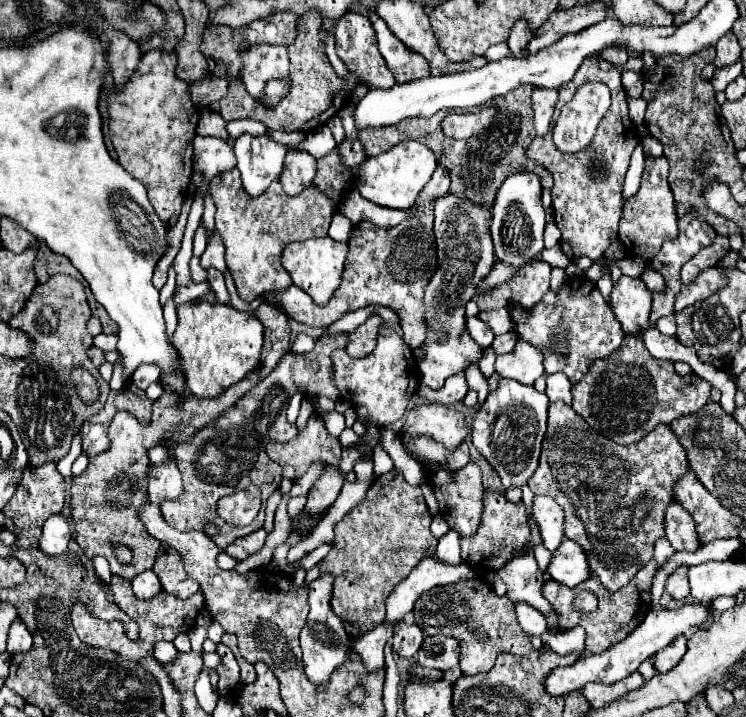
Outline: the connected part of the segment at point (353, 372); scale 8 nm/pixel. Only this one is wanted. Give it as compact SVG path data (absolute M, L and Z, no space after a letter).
M382 326L376 348L366 358L352 360L344 350L334 350L330 358L334 384L340 390L340 398L352 402L360 418L372 418L380 426L390 426L406 414L408 402L420 384L418 366L414 352L390 326Z

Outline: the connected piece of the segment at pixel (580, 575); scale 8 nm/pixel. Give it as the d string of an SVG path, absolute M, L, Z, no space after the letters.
M564 538L558 550L552 554L546 574L556 582L574 588L590 576L590 566L586 562L586 554L582 554L582 548L576 542Z

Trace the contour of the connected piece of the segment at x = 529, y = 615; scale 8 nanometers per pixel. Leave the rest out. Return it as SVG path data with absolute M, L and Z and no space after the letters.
M516 602L514 608L516 608L518 624L522 626L522 630L526 630L526 634L540 636L540 634L548 628L548 626L546 626L546 618L544 618L536 608L532 608L530 604L526 604L526 602Z

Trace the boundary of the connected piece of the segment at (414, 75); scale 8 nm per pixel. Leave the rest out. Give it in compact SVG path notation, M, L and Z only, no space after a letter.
M374 10L368 12L368 20L374 26L380 54L384 56L386 66L394 74L398 84L430 76L430 64L426 62L426 58L422 58L408 46L402 46L402 42L398 42L398 38L394 38L394 34L386 26L386 22L382 18L378 18L378 14Z

